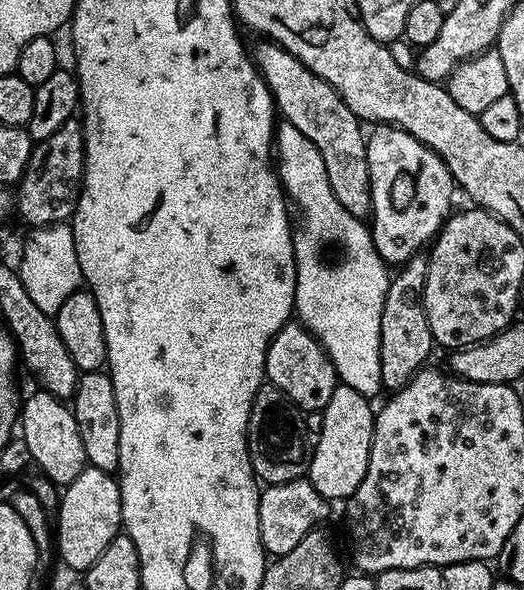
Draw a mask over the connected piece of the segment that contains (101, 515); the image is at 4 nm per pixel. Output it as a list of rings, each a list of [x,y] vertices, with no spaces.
[[[87,466],[71,484],[65,485],[63,492],[66,493],[58,504],[58,516],[56,512],[56,552],[68,567],[82,574],[104,554],[108,542],[112,542],[122,528],[118,481],[111,473]]]

